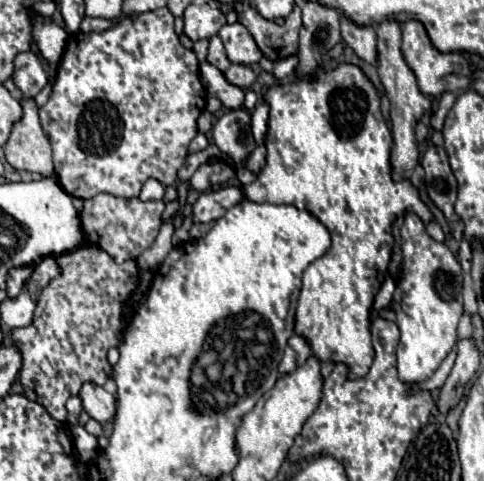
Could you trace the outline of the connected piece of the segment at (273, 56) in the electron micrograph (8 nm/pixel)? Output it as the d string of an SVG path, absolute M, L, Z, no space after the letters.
M299 6L293 8L293 14L289 16L289 20L285 20L283 26L273 24L271 20L265 20L253 8L245 8L239 14L239 22L243 26L247 26L247 30L253 36L253 40L257 42L259 50L271 62L297 54L299 28L301 28L301 8Z

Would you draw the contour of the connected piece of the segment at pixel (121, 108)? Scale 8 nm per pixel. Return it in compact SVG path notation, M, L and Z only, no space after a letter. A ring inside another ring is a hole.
M157 8L151 12L135 14L135 18L125 16L115 26L111 26L109 30L103 30L103 32L89 32L89 34L75 32L75 34L71 34L67 38L65 54L63 54L59 70L57 70L53 94L51 94L49 102L39 110L39 118L41 118L43 132L49 136L49 142L53 148L55 174L59 178L59 184L65 188L65 192L69 192L71 196L81 198L81 200L93 198L101 192L109 192L113 196L123 196L123 198L133 198L133 196L139 196L143 184L151 178L159 180L165 186L175 186L177 172L183 168L183 164L189 156L189 142L197 134L197 118L205 110L205 106L207 106L207 92L205 92L205 86L203 86L201 76L199 76L197 56L193 54L193 50L183 48L181 42L177 40L177 34L173 30L173 14L169 12L169 8Z

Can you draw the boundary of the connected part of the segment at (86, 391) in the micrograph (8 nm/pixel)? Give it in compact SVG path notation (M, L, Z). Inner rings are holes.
M87 382L87 384L83 384L79 398L83 400L83 408L91 418L95 418L101 424L113 422L113 418L117 414L117 400L113 394L105 392L97 384Z

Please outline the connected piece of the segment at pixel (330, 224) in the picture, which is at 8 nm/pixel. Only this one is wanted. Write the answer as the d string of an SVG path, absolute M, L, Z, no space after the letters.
M339 64L331 72L319 72L313 80L287 80L267 90L269 128L265 138L267 164L253 184L243 186L245 198L251 202L291 204L313 214L331 234L331 250L309 264L303 272L303 286L297 304L295 334L303 336L319 362L343 362L349 368L347 378L357 380L369 372L373 362L371 346L371 306L381 288L391 262L393 234L391 222L406 211L417 214L425 224L434 221L427 206L419 200L409 180L391 180L389 152L393 146L391 132L381 116L375 86L367 76L351 64Z

